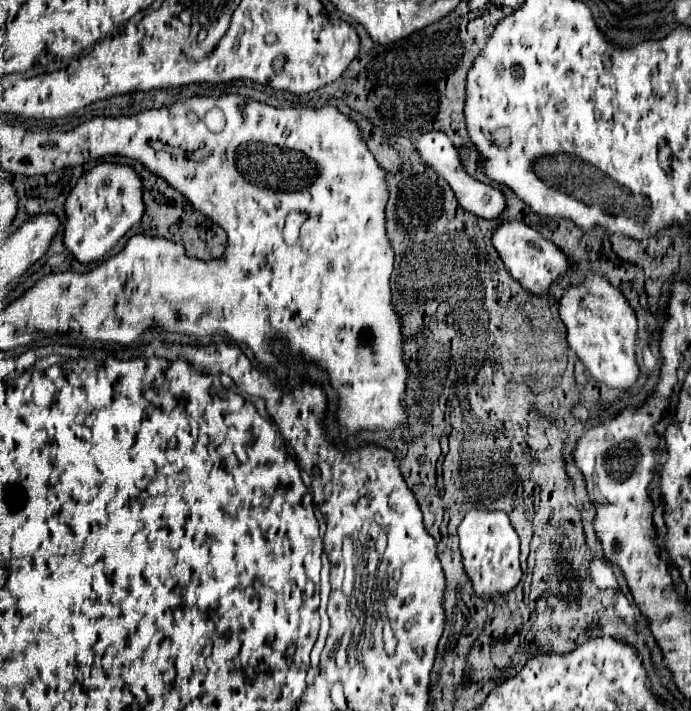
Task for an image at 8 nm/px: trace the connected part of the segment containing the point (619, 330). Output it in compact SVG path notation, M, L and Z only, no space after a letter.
M590 276L578 286L570 286L560 302L560 318L568 328L568 344L584 366L584 374L598 384L612 390L630 390L638 376L640 366L636 360L638 322L632 306L610 286L604 276Z

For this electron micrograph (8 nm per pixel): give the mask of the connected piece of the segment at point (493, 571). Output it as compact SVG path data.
M470 510L462 524L458 526L460 552L464 560L464 570L474 584L474 592L480 598L506 596L522 580L520 568L520 538L504 512L480 512Z

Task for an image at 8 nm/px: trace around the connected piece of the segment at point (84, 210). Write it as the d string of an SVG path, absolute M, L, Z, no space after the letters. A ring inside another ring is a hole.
M102 162L96 164L92 170L88 170L78 184L70 190L68 198L66 198L66 214L68 214L68 222L66 222L66 230L64 230L64 244L66 248L74 254L74 258L78 262L96 262L102 260L116 244L118 240L140 222L140 218L144 216L144 186L142 186L142 176L128 164L112 164L112 162Z

